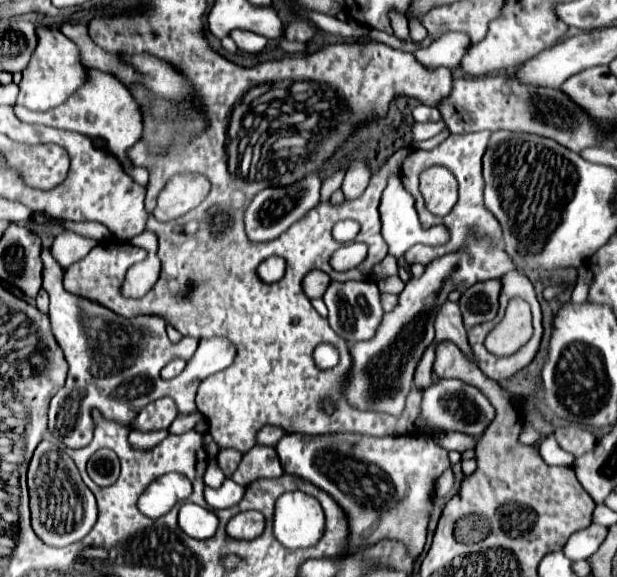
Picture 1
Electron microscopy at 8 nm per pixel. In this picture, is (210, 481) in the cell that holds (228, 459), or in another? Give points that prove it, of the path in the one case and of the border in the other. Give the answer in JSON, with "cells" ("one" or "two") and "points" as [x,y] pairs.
{"cells":"two","points":[[216,457],[218,466],[222,469],[222,472],[225,474],[226,478]]}

